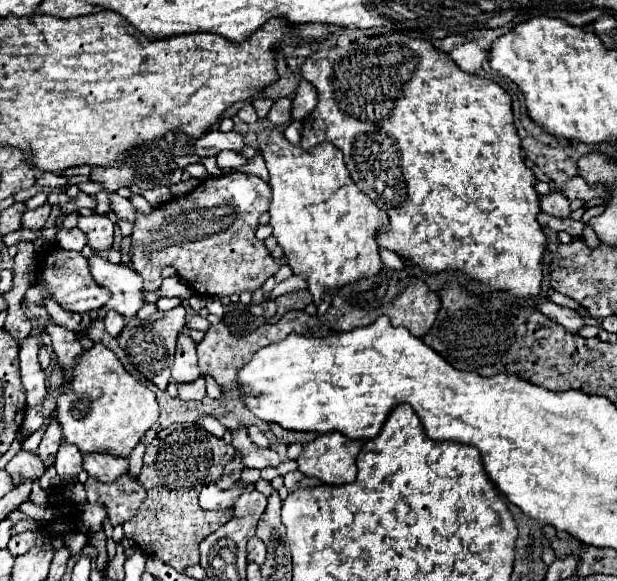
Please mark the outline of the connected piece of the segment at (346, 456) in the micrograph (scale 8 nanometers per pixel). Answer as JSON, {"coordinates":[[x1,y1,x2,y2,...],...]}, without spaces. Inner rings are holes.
{"coordinates":[[340,433,318,435,312,443,306,443,296,459,298,471,316,477,326,485,344,485,356,481,356,455,362,449,362,441,346,439]]}

